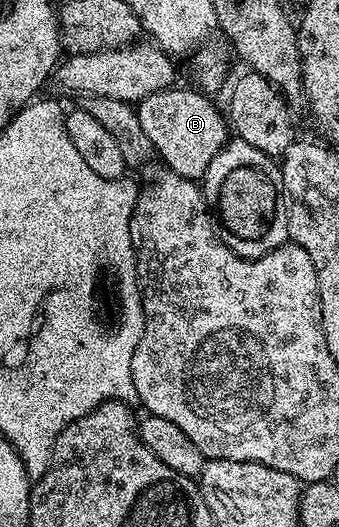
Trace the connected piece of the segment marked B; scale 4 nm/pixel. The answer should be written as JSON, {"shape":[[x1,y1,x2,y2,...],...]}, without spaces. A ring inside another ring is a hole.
{"shape":[[178,88,159,89,157,93,151,93,139,102,142,131,146,131,157,154,161,158,164,156,164,161,168,164,165,166,171,172,179,177,200,179,210,167,210,159,214,159,214,155,218,155,220,149,228,144,230,125,221,106,219,109,209,94,195,88]]}

